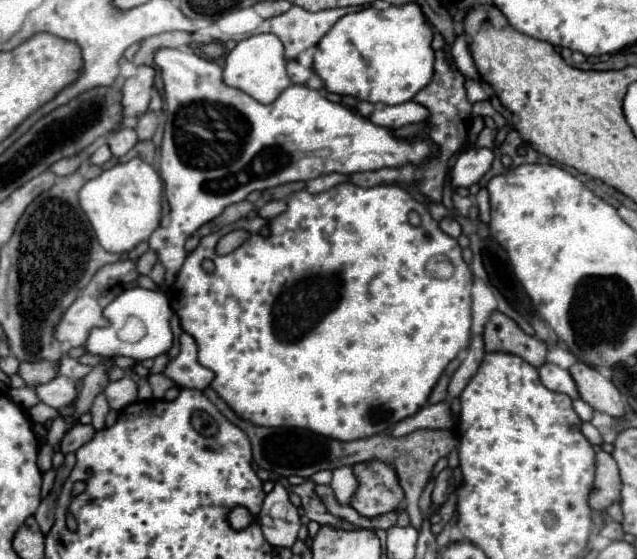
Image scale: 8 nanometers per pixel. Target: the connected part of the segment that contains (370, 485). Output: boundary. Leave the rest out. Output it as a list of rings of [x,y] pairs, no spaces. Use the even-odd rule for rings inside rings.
[[[372,460],[372,464],[356,464],[354,474],[360,482],[350,506],[356,508],[362,516],[376,516],[384,512],[396,510],[404,492],[400,484],[396,484],[396,472],[388,468],[388,464],[380,464]]]

